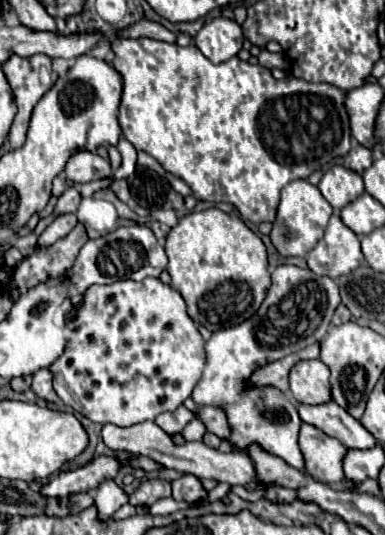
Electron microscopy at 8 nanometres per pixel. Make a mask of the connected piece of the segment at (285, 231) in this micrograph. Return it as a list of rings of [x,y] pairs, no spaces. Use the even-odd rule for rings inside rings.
[[[292,180],[282,190],[282,200],[278,204],[276,220],[274,220],[272,232],[270,232],[270,240],[282,256],[304,258],[316,246],[316,242],[322,238],[330,216],[332,216],[332,206],[320,194],[318,186],[310,184],[308,180]]]

